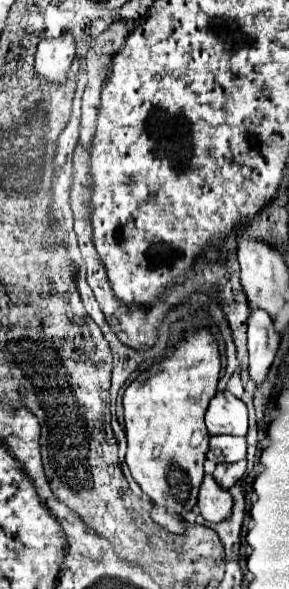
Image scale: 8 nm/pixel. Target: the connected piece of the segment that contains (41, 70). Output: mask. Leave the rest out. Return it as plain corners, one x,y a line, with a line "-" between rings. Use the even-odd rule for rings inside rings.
62,32
56,38
44,36
38,42
34,70
46,80
62,82
68,76
74,54
76,54
76,40
70,32

